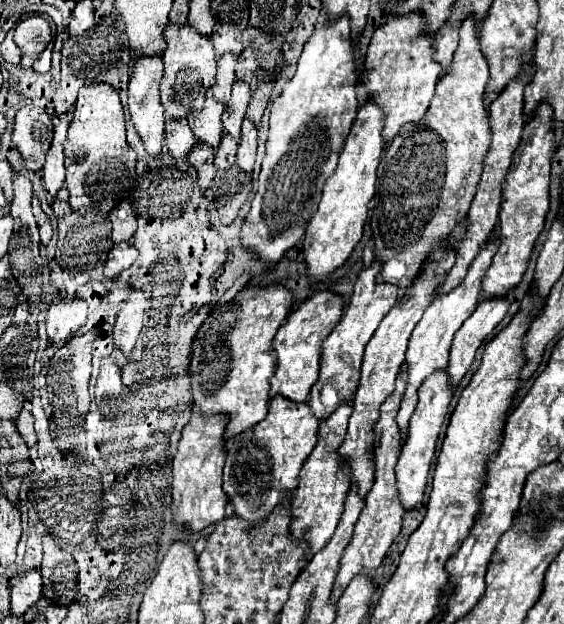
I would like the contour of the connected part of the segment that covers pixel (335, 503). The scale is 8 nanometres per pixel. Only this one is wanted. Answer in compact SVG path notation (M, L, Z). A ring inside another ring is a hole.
M353 400L351 402L343 402L329 418L325 418L323 422L319 422L319 442L313 448L313 452L309 454L307 462L301 468L299 474L299 486L293 494L295 502L293 502L293 524L291 524L291 532L295 538L303 538L309 540L311 544L311 554L315 554L317 550L321 550L325 546L325 542L333 536L333 530L343 514L343 502L345 496L349 492L351 486L351 478L349 478L349 462L339 454L339 446L345 438L345 430L347 430L347 418L353 412Z

